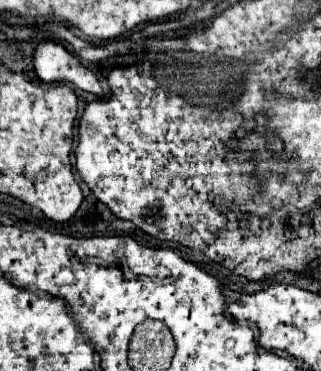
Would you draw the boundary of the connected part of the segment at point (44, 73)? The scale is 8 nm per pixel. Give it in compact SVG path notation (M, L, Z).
M43 40L37 44L33 52L33 64L37 76L43 82L55 82L55 84L71 82L81 90L103 96L97 76L89 68L85 68L75 54L71 54L65 46L53 40Z

